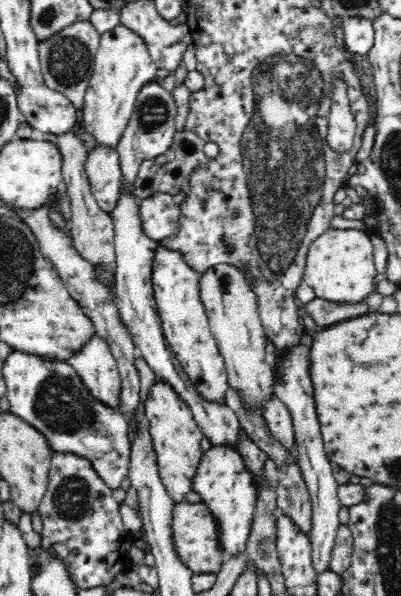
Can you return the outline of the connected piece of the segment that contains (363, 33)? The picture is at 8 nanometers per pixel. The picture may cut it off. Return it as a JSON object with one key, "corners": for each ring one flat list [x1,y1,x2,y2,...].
{"corners":[[364,16,343,17,342,32,348,50,361,56,366,55,374,43,372,20]]}

